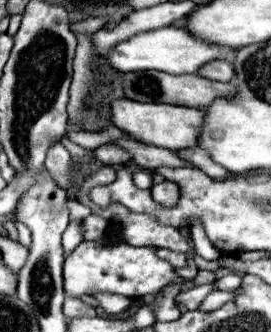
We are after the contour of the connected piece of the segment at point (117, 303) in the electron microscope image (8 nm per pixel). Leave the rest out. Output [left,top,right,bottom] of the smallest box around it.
[95,294,131,314]

